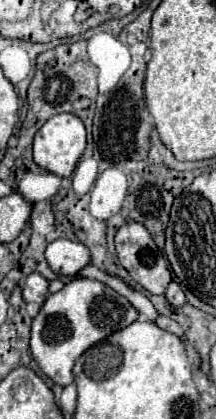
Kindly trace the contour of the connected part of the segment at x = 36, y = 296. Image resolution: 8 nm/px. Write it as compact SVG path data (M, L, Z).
M33 272L21 282L21 296L25 302L43 304L43 300L47 298L47 286L49 282L43 280L43 276L39 276L37 272Z

